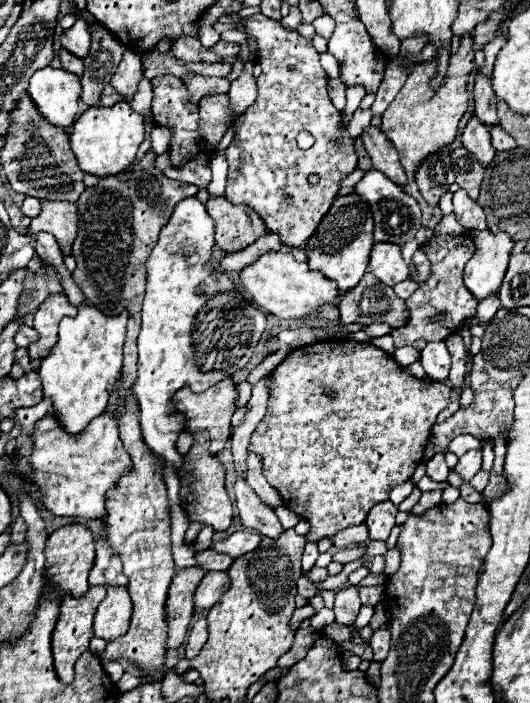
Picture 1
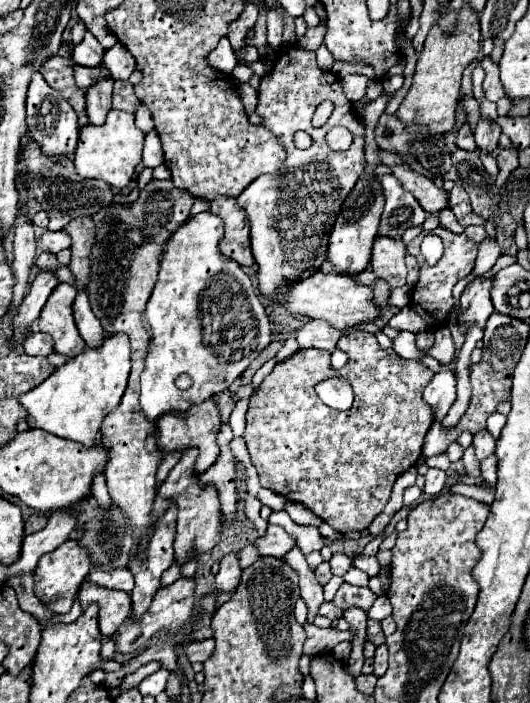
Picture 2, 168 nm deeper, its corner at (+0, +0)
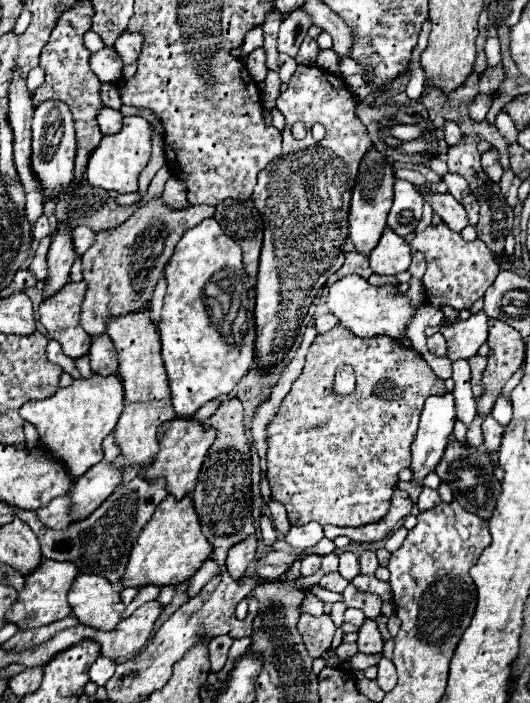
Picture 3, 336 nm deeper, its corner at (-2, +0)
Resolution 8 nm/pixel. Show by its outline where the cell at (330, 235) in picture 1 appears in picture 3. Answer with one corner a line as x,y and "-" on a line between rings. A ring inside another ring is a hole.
372,148
360,164
360,172
356,178
356,186
352,190
352,202
348,212
348,240
354,244
354,250
364,256
370,256
370,252
374,250
374,246
382,236
382,230
386,228
386,216
394,196
392,186
394,186
392,164
376,148

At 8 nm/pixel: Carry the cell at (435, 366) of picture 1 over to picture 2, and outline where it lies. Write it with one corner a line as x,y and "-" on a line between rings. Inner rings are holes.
440,366
440,372
426,386
424,402
432,408
434,420
442,420
456,402
456,378
446,366

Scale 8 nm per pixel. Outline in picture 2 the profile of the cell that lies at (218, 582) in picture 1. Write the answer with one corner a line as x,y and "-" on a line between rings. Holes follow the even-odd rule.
226,554
220,560
220,572
216,574
216,582
214,582
216,590
220,592
234,590
240,584
240,574
242,574
242,568
238,564
238,554

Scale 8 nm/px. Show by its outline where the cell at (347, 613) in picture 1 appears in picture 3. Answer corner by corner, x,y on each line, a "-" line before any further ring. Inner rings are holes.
364,620
362,628
358,630
356,644
358,644
358,652
364,652
364,654
382,652
382,636
380,636
374,620

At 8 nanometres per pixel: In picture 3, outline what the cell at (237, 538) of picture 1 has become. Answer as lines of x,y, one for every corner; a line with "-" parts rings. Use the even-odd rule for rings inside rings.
310,522
304,526
290,526
290,530
284,534
284,540
292,548
304,550
304,548
312,548
322,536
324,536
322,526
316,522

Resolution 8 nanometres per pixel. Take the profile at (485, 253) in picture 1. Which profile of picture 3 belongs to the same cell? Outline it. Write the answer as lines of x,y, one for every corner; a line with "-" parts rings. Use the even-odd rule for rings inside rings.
480,310
466,320
456,320
454,324
442,326
440,332
448,342
448,358
468,360
488,338
488,316

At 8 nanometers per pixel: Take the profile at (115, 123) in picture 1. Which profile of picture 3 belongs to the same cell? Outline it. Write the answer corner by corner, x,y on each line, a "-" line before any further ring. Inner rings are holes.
126,116
122,120
122,130
116,134
102,136
100,144
88,158
86,164
86,180
92,186
100,186
104,190
116,190
120,194
138,190
138,174
146,166
150,158
150,124
140,116

